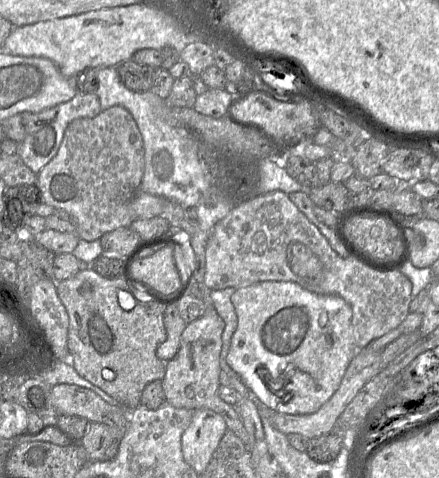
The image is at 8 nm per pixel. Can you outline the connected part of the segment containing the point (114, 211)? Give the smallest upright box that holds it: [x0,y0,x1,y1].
[36,106,144,241]

